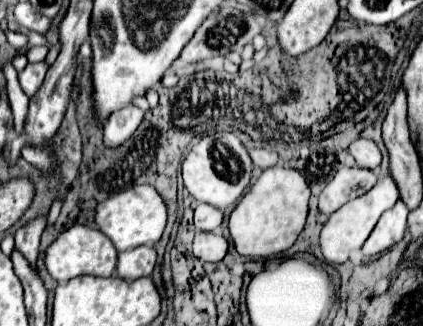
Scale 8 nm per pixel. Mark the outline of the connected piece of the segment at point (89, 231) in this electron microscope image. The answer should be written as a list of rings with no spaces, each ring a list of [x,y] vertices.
[[[75,224],[67,230],[63,230],[53,244],[45,250],[45,266],[47,272],[61,284],[61,282],[69,282],[75,276],[81,274],[91,274],[91,276],[113,276],[115,268],[117,268],[117,250],[115,246],[109,242],[109,238],[89,226],[83,224]]]

